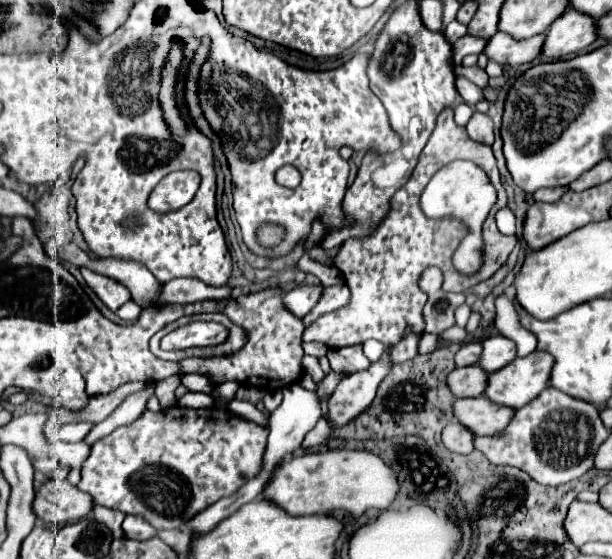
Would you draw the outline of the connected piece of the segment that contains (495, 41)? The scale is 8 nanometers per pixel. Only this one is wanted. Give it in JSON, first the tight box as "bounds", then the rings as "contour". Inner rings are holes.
{"bounds":[484,32,544,66],"contour":[[[498,32],[488,38],[484,54],[488,60],[494,60],[502,66],[520,66],[540,56],[540,42],[544,42],[542,34],[526,40],[514,40],[508,38],[508,34]]]}

